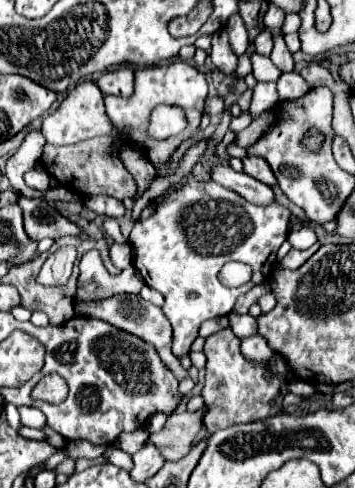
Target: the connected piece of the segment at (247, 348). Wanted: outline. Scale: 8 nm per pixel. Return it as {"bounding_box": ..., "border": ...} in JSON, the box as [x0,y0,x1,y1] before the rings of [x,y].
{"bounding_box":[242,334,274,362],"border":[[[258,334],[252,338],[244,338],[242,340],[242,354],[246,356],[246,360],[250,362],[264,362],[270,360],[270,356],[274,354],[270,350],[270,346],[266,344],[266,340],[262,340]]]}

